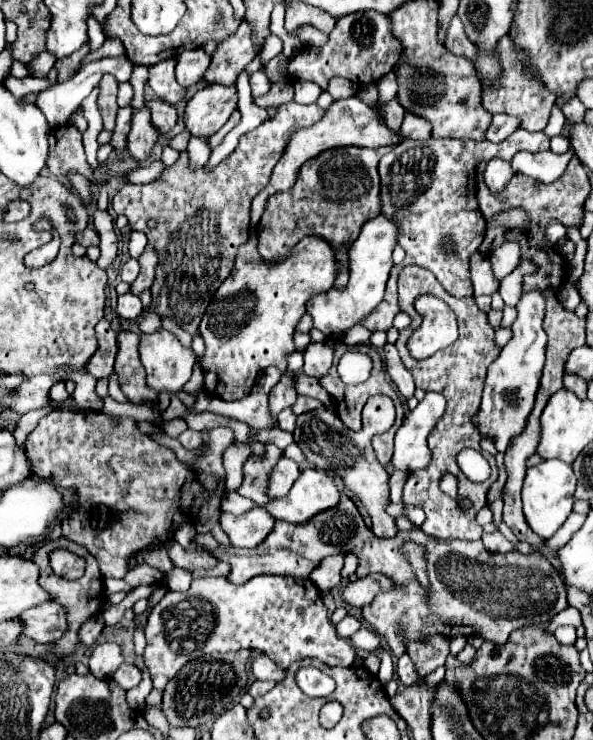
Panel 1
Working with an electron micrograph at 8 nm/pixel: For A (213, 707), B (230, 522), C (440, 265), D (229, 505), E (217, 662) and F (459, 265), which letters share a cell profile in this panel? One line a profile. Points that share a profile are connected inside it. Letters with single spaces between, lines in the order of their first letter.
A E
B
C F
D

